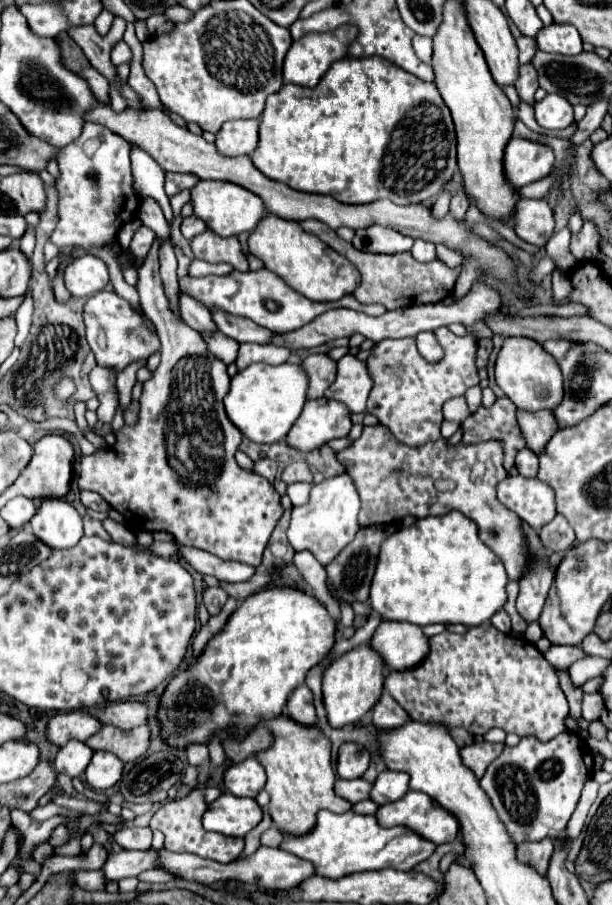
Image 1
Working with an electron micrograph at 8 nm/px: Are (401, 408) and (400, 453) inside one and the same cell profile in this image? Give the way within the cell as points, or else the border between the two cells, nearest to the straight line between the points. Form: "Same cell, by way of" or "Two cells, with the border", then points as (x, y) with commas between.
Two cells, with the border (378, 424), (386, 426), (394, 435), (394, 438), (412, 448), (443, 439)

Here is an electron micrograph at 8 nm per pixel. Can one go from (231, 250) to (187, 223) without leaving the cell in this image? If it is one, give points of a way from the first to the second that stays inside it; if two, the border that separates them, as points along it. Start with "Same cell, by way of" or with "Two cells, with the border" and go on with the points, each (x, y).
Two cells, with the border (190, 241), (194, 239), (194, 236), (197, 236), (198, 234), (205, 232), (207, 229)

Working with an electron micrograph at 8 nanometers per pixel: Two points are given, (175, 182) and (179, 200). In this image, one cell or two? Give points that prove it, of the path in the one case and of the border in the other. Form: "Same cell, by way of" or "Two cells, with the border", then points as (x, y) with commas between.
Two cells, with the border (169, 197), (175, 196), (178, 192), (185, 191), (185, 189), (191, 189)

